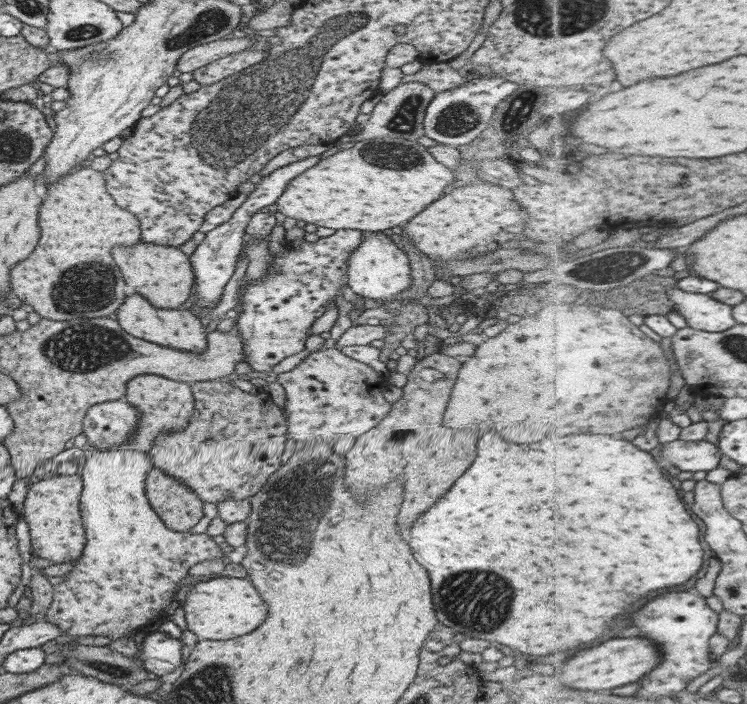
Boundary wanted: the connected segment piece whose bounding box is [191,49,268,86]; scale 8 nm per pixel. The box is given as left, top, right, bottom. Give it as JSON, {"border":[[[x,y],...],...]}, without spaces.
{"border":[[[252,49],[240,51],[212,60],[209,64],[192,70],[192,79],[195,80],[197,84],[200,84],[200,86],[210,85],[213,84],[213,82],[219,82],[219,80],[231,76],[231,74],[237,74],[237,72],[241,72],[241,70],[245,70],[245,68],[261,62],[261,60],[265,60],[267,56],[267,51],[253,52]]]}

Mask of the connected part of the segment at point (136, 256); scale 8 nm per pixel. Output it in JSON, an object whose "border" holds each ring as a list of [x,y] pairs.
{"border":[[[138,241],[129,248],[111,250],[111,256],[121,270],[127,291],[143,296],[155,309],[179,309],[189,298],[194,277],[188,257],[178,248],[147,245]]]}

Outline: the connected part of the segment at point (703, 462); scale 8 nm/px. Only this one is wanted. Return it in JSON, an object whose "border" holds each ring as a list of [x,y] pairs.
{"border":[[[680,438],[670,443],[661,443],[661,458],[665,464],[674,465],[685,472],[711,472],[721,464],[719,446],[705,440],[687,442]]]}

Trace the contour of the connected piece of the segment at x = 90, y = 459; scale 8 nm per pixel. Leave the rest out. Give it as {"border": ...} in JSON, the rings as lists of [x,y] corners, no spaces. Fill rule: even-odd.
{"border":[[[119,397],[117,400],[111,400],[109,402],[101,402],[87,408],[85,416],[81,422],[81,433],[87,438],[86,442],[89,446],[93,447],[93,452],[82,456],[79,463],[79,476],[81,479],[81,494],[79,494],[79,510],[83,532],[85,533],[85,546],[82,548],[81,556],[77,559],[77,563],[71,567],[67,573],[63,575],[63,581],[57,585],[52,586],[52,599],[49,608],[44,614],[43,620],[47,621],[53,626],[57,626],[61,630],[63,636],[73,636],[73,638],[81,638],[81,636],[107,636],[110,640],[117,640],[132,631],[139,630],[143,624],[147,624],[149,620],[155,620],[155,618],[165,619],[165,610],[169,608],[171,604],[171,596],[175,594],[175,586],[179,584],[179,580],[183,580],[187,576],[187,570],[199,562],[211,562],[211,560],[219,560],[222,558],[223,553],[218,546],[218,539],[210,537],[207,533],[193,534],[189,531],[175,532],[163,525],[163,522],[155,514],[155,511],[150,507],[147,497],[145,496],[145,475],[153,468],[151,464],[151,457],[148,452],[137,452],[137,450],[122,450],[118,449],[119,443],[127,441],[127,437],[131,435],[131,431],[135,431],[135,425],[137,425],[137,419],[141,415],[141,412],[137,408],[133,408],[131,404],[127,404],[124,397]],[[103,588],[109,588],[113,590],[113,593],[103,593]]]}

